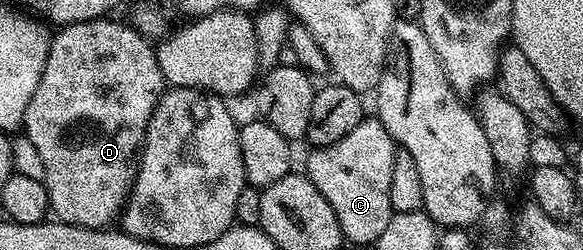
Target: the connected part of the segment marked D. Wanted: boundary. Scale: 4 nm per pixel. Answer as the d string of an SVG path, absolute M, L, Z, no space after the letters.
M116 18L87 20L66 24L51 37L52 45L46 58L46 70L30 106L26 106L23 135L34 142L46 166L43 180L48 191L48 206L57 221L79 228L104 230L124 211L132 187L144 135L156 104L166 91L164 75L158 66L156 49L141 36L131 23L119 24Z

